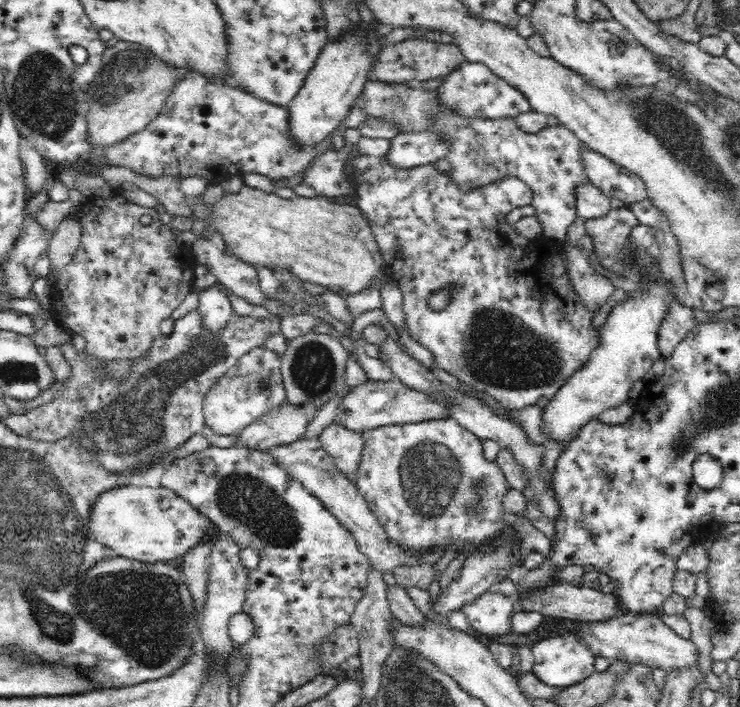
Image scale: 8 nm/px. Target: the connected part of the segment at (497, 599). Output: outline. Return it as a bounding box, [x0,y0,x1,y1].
[459,589,514,635]

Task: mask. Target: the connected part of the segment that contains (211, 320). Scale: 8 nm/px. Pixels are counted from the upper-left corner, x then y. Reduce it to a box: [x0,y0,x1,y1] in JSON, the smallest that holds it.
[199,283,232,332]

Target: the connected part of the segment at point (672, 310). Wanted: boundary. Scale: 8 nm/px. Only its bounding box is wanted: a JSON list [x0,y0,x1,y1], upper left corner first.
[656,298,695,358]

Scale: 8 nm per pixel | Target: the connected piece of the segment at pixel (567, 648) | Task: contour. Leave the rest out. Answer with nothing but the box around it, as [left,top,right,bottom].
[531,636,596,689]

